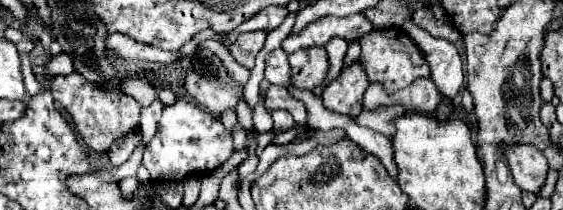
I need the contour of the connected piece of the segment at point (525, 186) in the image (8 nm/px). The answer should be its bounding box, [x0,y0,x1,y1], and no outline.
[503,143,547,193]

